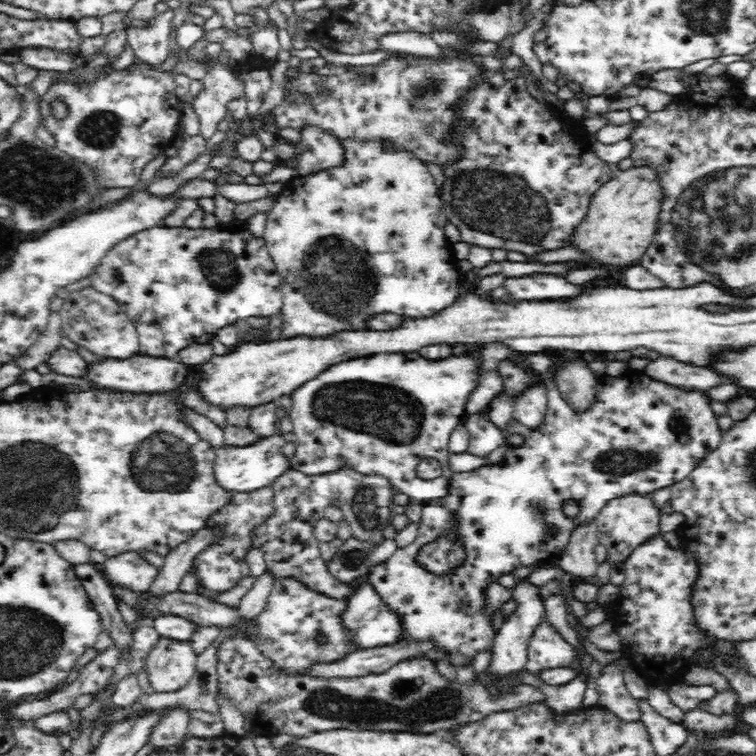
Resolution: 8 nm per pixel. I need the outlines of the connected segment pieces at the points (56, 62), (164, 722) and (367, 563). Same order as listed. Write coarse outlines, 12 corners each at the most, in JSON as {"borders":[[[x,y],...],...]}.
{"borders":[[[26,48],[20,60],[38,70],[67,71],[86,64],[83,57]],[[164,710],[152,727],[156,747],[180,744],[190,724],[190,712]],[[351,535],[326,565],[348,583],[395,550],[392,540]]]}

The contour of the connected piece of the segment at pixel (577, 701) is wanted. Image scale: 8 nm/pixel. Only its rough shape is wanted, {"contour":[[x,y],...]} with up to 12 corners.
{"contour":[[524,670],[522,683],[538,688],[552,711],[582,709],[586,685],[579,678],[551,686]]}

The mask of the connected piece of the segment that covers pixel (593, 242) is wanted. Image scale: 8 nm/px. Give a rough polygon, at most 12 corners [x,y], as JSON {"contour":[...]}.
{"contour":[[614,172],[590,196],[570,244],[638,262],[662,208],[657,172]]}

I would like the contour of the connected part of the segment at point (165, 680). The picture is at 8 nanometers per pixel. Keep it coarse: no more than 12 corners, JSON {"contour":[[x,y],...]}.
{"contour":[[160,637],[145,669],[156,693],[172,693],[194,676],[187,640]]}

